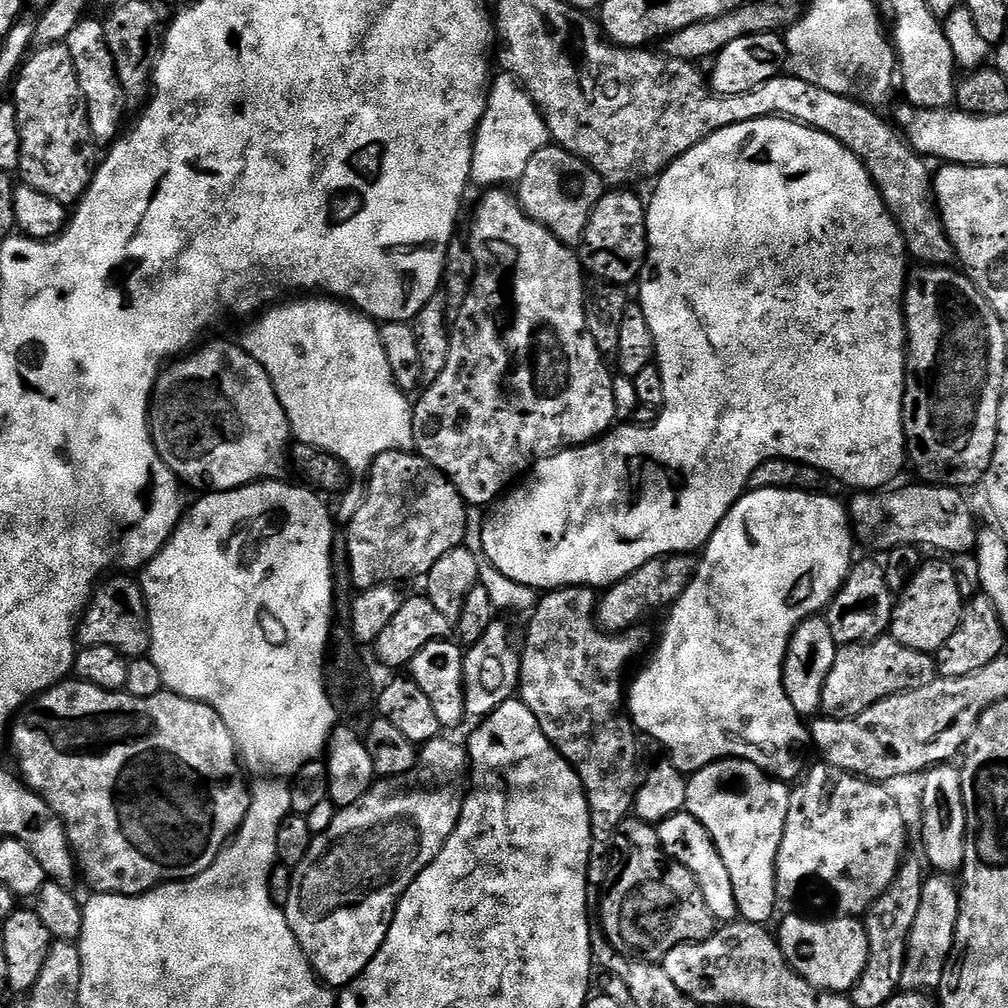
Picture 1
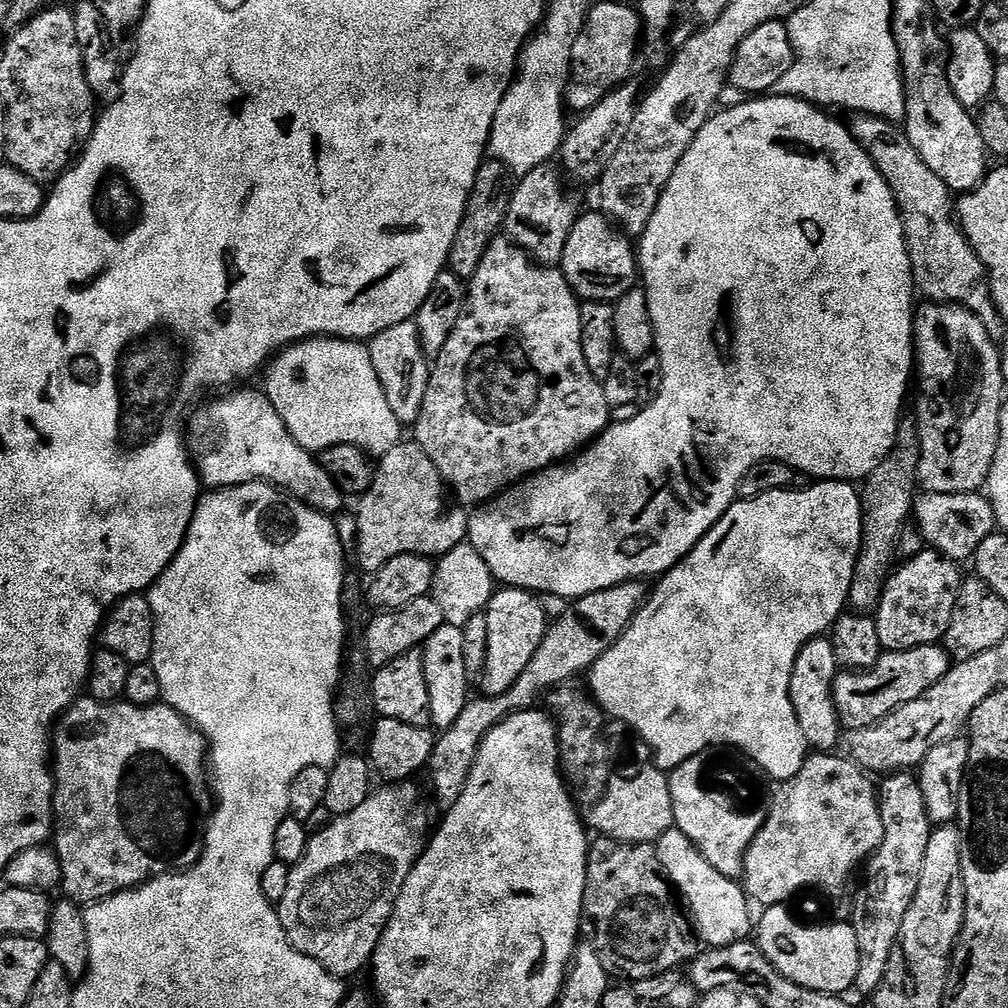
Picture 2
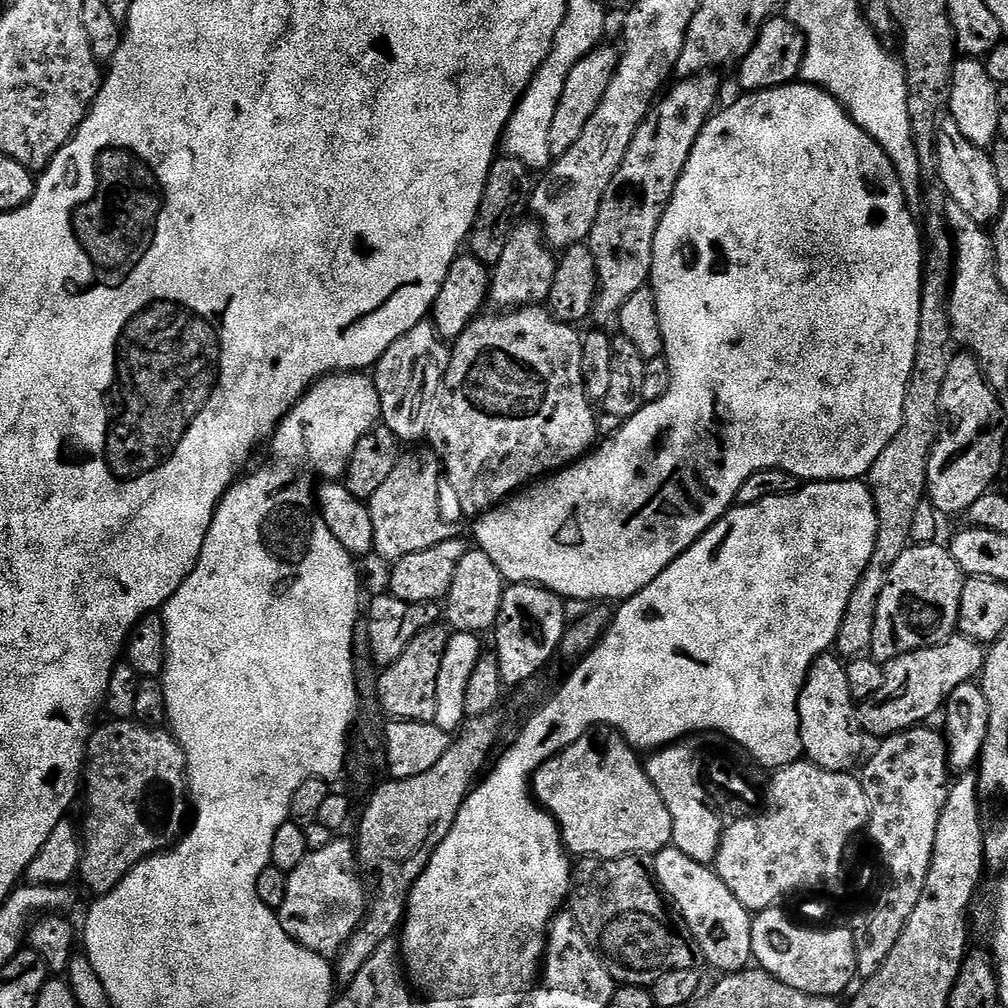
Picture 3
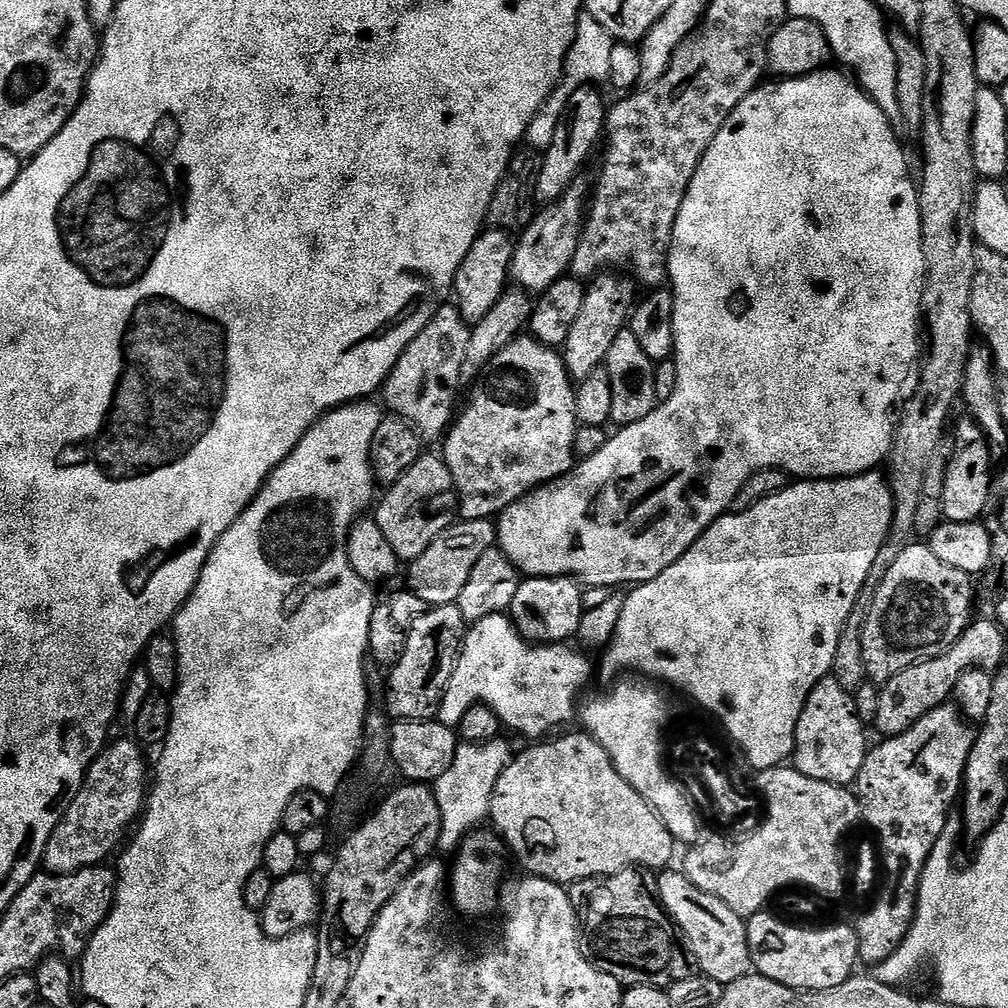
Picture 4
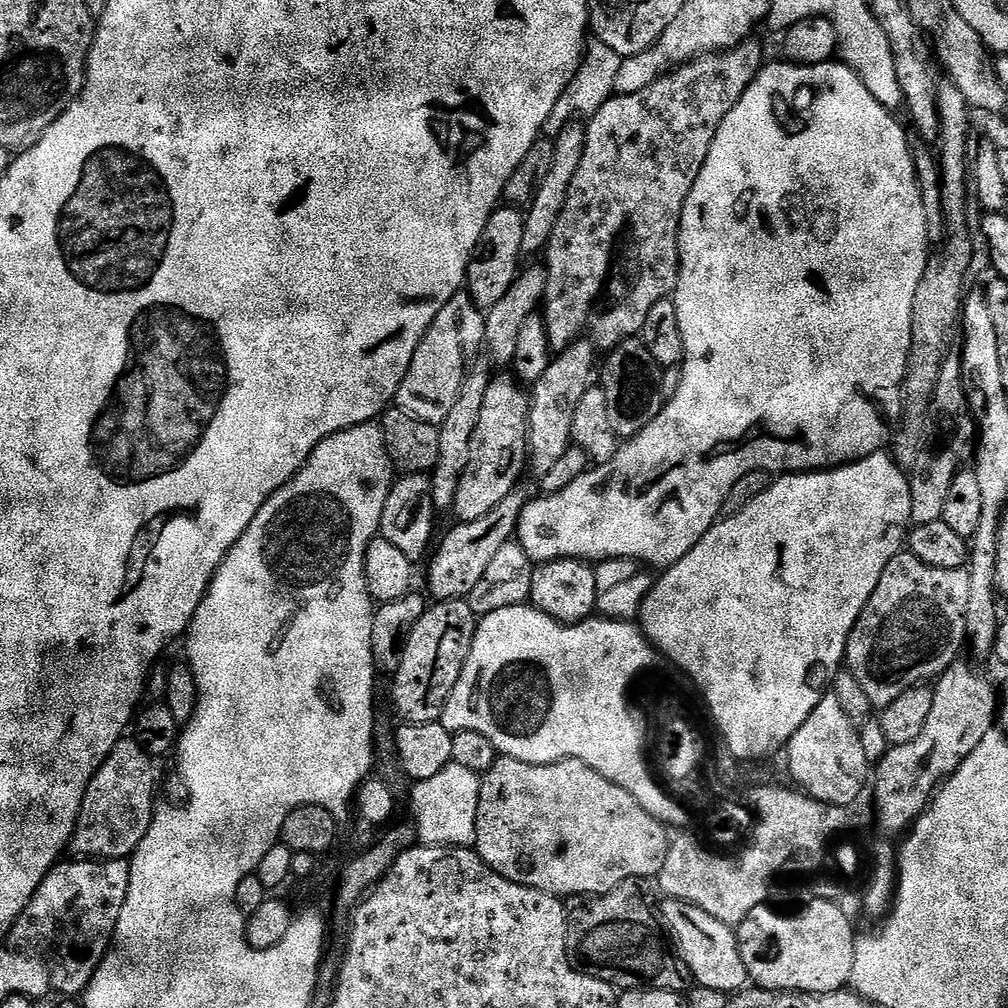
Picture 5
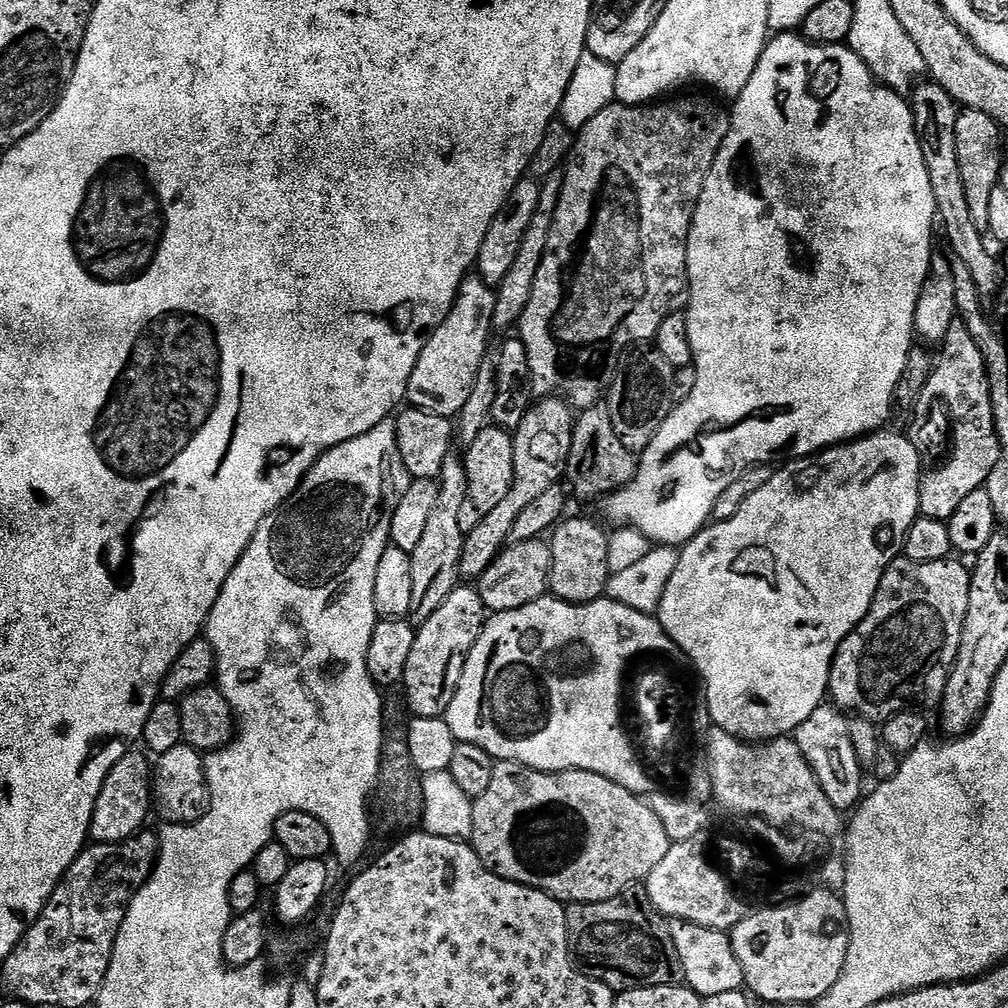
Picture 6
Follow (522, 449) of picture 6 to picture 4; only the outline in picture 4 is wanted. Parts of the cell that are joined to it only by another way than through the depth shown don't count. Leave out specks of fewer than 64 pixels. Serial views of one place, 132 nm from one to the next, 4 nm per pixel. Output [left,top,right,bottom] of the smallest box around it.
[407,270,638,608]

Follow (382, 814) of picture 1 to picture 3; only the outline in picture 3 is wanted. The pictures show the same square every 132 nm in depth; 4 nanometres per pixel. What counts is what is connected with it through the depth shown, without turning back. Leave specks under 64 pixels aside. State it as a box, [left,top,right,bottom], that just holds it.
[278,840,370,958]

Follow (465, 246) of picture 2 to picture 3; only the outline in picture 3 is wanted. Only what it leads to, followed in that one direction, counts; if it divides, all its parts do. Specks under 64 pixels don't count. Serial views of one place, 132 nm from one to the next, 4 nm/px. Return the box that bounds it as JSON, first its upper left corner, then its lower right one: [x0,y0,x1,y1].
[466,154,534,266]

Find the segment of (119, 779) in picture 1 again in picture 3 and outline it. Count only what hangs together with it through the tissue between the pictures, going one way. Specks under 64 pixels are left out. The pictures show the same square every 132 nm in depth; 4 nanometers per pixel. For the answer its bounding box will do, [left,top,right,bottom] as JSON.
[78,719,190,897]

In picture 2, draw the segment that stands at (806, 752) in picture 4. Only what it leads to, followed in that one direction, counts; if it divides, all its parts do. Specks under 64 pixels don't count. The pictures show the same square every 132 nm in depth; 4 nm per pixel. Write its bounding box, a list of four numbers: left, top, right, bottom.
[790,638,842,754]

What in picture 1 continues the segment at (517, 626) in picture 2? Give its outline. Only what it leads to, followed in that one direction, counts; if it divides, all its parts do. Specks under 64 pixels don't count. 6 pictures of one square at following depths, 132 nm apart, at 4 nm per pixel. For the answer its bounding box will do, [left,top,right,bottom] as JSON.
[464,618,520,718]

